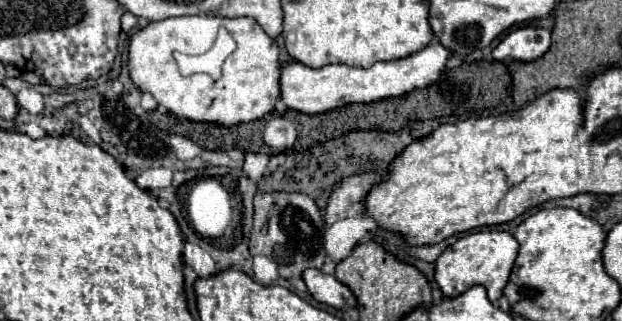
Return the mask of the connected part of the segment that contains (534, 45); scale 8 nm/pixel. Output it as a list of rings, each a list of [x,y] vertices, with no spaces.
[[[518,27],[510,31],[504,41],[496,45],[492,57],[496,61],[516,59],[516,61],[534,61],[550,49],[550,31],[542,27]]]

